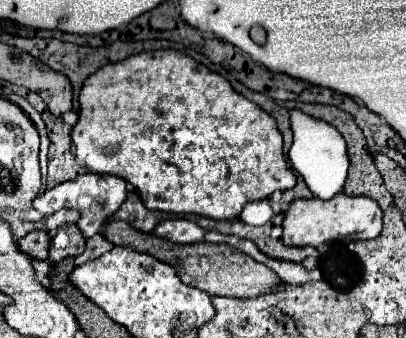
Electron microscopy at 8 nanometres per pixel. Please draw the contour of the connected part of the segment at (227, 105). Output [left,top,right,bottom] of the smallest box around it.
[71,50,295,220]

